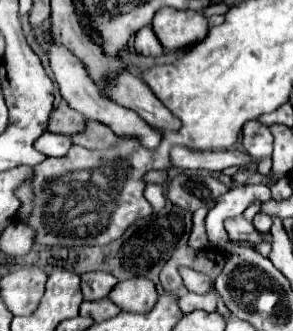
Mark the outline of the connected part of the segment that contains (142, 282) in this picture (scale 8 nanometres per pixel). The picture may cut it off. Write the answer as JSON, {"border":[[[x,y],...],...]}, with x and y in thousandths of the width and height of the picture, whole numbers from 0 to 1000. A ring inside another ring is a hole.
{"border":[[[464,834],[423,852],[403,852],[369,900],[437,943],[505,943],[532,918],[532,864],[491,834]]]}

